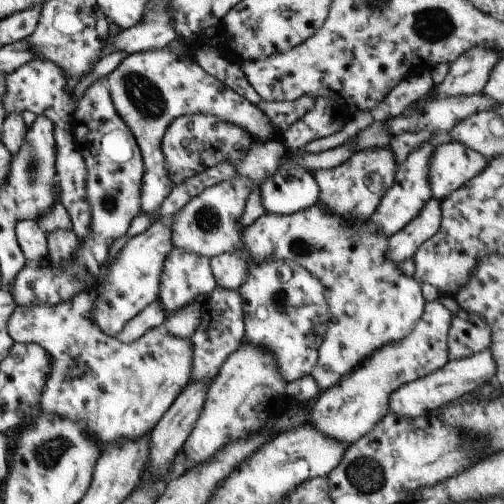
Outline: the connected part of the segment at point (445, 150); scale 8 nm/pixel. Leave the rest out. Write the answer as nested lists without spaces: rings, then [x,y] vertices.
[[[457,141],[440,144],[428,160],[428,183],[431,198],[442,201],[484,171],[489,164],[482,154]]]

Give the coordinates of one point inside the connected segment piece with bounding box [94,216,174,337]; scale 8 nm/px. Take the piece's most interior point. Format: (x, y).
(132, 281)

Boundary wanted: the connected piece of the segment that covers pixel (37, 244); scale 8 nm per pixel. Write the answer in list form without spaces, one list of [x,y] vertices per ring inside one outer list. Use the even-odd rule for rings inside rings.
[[[20,220],[16,223],[16,236],[28,264],[37,264],[48,254],[47,233],[35,220]]]

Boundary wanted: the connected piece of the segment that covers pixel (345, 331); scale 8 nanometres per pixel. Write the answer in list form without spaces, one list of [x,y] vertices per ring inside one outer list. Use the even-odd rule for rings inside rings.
[[[318,202],[307,210],[292,215],[264,214],[253,224],[243,228],[241,247],[211,259],[211,270],[216,283],[226,289],[238,290],[247,280],[251,263],[269,261],[295,261],[316,276],[326,290],[331,319],[327,334],[319,349],[317,362],[311,376],[321,391],[337,386],[343,377],[359,368],[372,354],[384,346],[402,341],[422,318],[426,301],[422,286],[405,276],[398,265],[385,258],[388,237],[374,230],[372,224],[342,221],[326,211]]]

